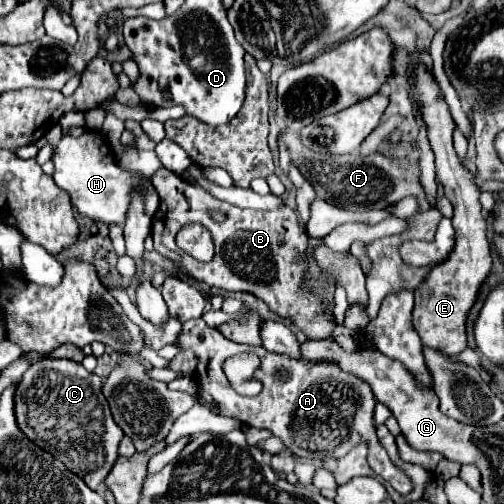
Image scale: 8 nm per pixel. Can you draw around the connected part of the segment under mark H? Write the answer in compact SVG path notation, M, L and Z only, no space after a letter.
M54 125L46 133L46 139L56 147L56 155L52 159L56 169L52 177L56 185L70 195L72 205L80 215L106 225L122 225L122 221L126 221L126 209L130 209L131 191L139 185L147 189L144 190L146 215L152 217L158 210L159 196L152 187L152 181L144 179L139 173L118 169L116 155L102 131L84 131L80 137L62 137L60 125Z

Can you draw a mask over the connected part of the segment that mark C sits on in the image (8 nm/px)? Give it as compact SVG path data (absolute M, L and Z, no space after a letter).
M40 359L30 365L14 391L14 413L18 427L34 445L58 457L94 491L118 459L118 443L124 433L114 423L106 405L100 377L88 373L80 363L70 359Z

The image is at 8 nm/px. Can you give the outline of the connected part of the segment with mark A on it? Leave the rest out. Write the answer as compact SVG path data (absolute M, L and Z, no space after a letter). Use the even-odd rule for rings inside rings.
M190 319L182 323L182 329L176 337L176 347L182 351L194 351L198 359L196 367L196 379L200 387L212 395L222 407L222 415L236 417L246 425L258 427L258 429L270 429L276 437L280 437L286 445L286 451L290 451L296 457L304 459L326 459L326 457L344 457L360 439L366 439L370 445L368 451L368 463L376 475L382 477L386 483L390 483L398 493L410 493L412 481L406 479L406 473L398 469L382 443L376 437L374 421L372 421L372 409L374 409L374 393L370 387L360 381L358 377L340 371L336 365L330 363L314 363L308 359L290 359L286 355L270 353L262 347L250 347L234 343L222 333L218 333L216 327L210 327L204 323L204 319ZM198 335L202 339L198 341ZM248 351L256 353L261 361L261 366L255 373L255 379L263 385L260 395L256 397L242 397L238 395L224 371L222 363L229 357ZM286 371L288 377L282 379L278 373Z

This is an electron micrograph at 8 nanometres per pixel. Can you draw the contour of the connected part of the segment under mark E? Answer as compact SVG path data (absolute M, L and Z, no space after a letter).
M394 45L394 75L402 77L408 83L410 99L412 103L416 103L418 113L428 129L428 141L436 155L436 181L446 189L446 199L454 205L452 225L456 231L456 245L450 257L444 263L436 265L436 269L432 269L422 281L422 285L418 285L416 289L412 323L424 347L436 349L442 355L458 355L460 351L466 349L466 315L476 301L478 287L482 285L482 281L486 279L492 267L492 257L486 237L488 225L482 219L480 211L482 207L478 201L480 187L476 183L476 177L462 165L462 161L456 155L452 141L456 123L448 111L446 101L442 99L442 91L436 77L420 61L420 51L418 49L408 51L400 45Z

